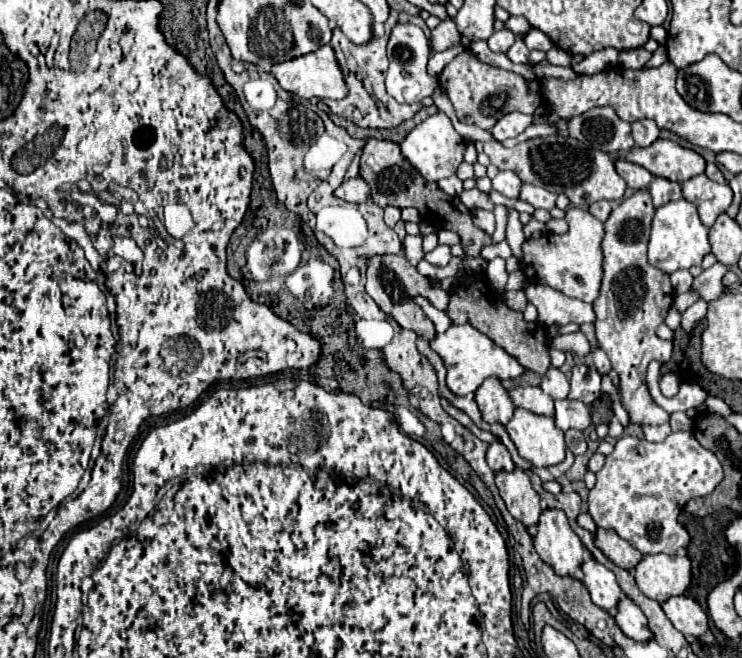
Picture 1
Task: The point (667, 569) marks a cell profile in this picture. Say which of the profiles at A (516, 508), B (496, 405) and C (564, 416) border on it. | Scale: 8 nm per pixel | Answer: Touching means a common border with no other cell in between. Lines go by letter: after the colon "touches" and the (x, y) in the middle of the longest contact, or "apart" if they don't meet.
A: apart
B: apart
C: apart

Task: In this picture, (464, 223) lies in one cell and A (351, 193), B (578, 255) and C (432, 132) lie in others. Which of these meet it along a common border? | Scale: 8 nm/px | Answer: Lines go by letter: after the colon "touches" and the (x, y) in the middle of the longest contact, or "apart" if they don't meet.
A: touches (369, 186)
B: apart
C: touches (415, 166)

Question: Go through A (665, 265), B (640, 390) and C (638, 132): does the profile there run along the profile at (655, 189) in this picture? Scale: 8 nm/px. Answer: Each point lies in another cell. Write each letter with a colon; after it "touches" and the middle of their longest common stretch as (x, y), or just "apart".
A: touches (669, 201)
B: touches (651, 198)
C: apart

